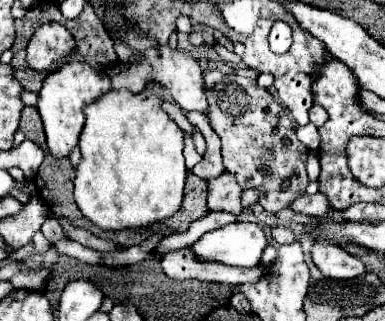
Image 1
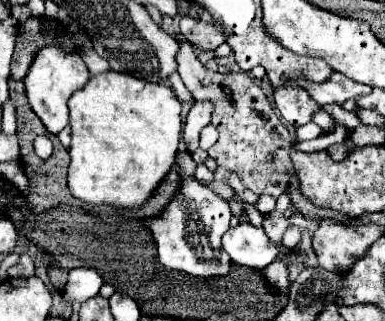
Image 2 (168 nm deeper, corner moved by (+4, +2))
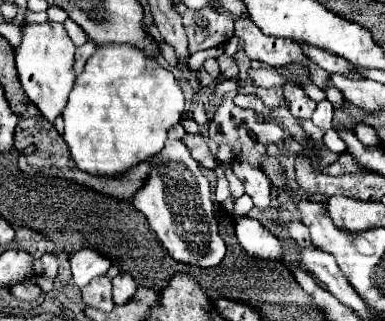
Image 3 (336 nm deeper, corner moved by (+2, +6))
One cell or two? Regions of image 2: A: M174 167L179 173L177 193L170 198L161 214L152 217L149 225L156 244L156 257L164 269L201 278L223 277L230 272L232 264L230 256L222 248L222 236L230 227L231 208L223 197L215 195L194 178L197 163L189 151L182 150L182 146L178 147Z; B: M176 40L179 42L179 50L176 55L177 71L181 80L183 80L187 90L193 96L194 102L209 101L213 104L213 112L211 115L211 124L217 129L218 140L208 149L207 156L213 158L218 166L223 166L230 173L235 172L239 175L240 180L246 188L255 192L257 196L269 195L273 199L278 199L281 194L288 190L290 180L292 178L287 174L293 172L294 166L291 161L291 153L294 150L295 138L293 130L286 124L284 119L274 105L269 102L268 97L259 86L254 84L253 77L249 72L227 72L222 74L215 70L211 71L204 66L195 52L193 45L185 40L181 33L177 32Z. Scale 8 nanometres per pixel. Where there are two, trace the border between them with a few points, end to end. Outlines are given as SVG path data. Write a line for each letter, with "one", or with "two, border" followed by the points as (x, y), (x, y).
A: one
B: one

